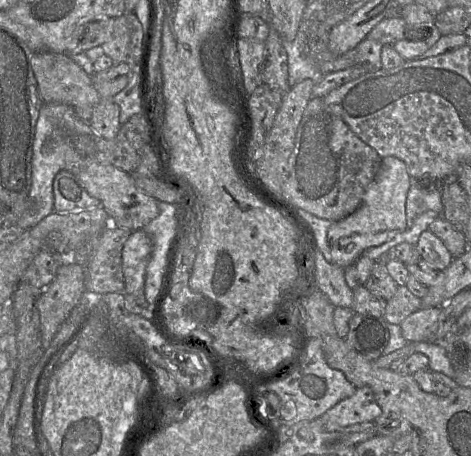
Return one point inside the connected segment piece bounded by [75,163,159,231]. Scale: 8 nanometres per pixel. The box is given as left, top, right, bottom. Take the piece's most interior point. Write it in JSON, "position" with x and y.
{"position":[128,207]}

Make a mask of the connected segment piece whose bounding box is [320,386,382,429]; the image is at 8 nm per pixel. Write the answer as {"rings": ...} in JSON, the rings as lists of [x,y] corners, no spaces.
{"rings":[[[358,388],[349,398],[338,402],[320,416],[327,429],[339,429],[363,422],[374,422],[382,414],[372,389]]]}

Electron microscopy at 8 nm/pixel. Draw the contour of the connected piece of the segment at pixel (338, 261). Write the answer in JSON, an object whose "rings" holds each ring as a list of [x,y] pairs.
{"rings":[[[393,156],[382,158],[361,205],[342,220],[333,221],[327,231],[327,244],[335,265],[344,269],[354,265],[364,250],[380,246],[407,229],[406,198],[410,184],[411,176],[402,160]]]}

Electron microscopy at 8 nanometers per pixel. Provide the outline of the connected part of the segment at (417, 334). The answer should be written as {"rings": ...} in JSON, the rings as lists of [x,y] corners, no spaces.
{"rings":[[[441,307],[421,308],[410,314],[401,324],[401,333],[408,343],[432,342],[438,329]]]}

